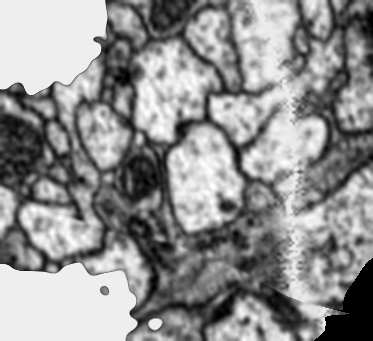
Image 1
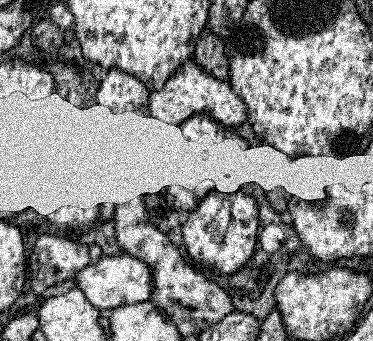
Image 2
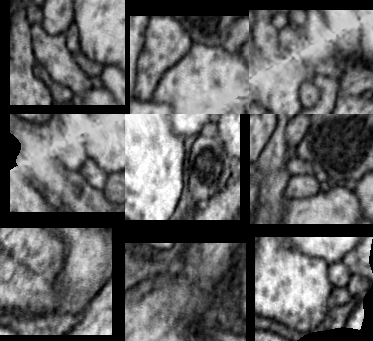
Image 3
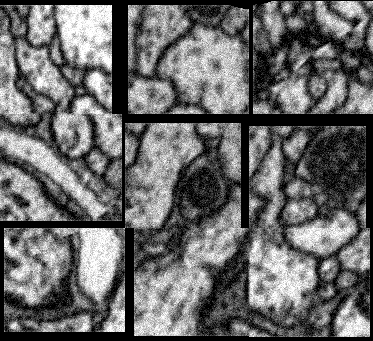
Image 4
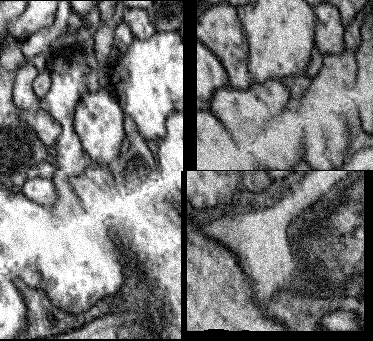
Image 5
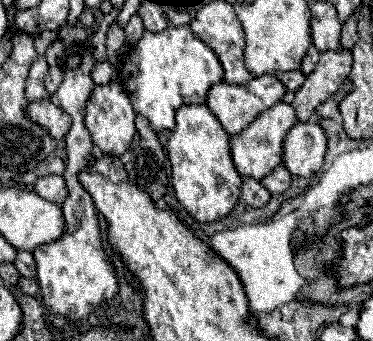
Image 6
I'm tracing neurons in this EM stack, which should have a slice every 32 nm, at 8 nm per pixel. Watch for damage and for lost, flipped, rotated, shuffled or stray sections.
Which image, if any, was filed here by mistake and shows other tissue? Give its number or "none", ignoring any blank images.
2

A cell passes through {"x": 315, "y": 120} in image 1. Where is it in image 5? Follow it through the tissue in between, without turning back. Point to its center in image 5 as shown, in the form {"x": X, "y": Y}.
{"x": 326, "y": 143}

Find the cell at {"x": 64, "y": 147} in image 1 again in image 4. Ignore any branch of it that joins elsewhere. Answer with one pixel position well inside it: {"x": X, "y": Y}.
{"x": 293, "y": 146}

